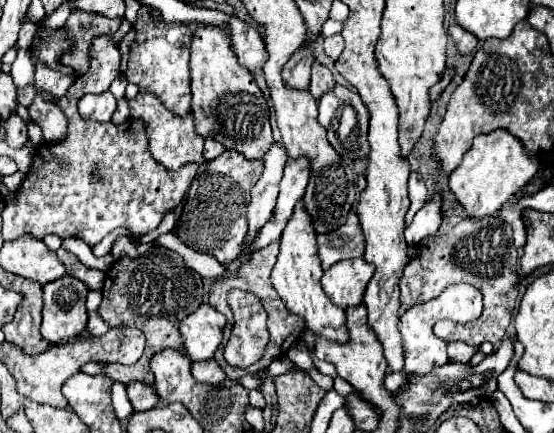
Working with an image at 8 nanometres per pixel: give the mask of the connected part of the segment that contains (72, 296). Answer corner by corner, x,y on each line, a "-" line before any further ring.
64,275
62,279
56,279
48,285
42,287
44,293
44,309
42,309
42,325
40,325
40,333
48,343
68,343
72,341
76,335
80,335
86,329
86,295
88,295
88,287
70,275

